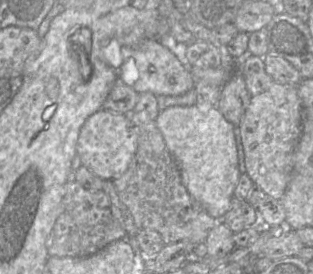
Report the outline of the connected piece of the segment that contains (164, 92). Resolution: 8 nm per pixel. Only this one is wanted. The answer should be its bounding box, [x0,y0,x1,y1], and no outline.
[119,38,196,96]

